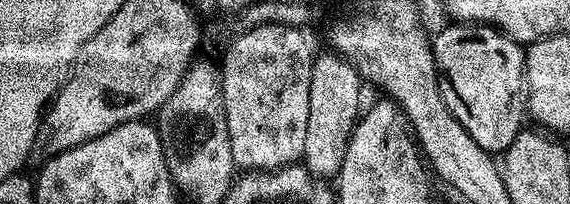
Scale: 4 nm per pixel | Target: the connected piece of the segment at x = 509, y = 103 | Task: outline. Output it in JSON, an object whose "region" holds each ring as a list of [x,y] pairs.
{"region":[[[451,24],[439,35],[434,35],[435,68],[439,72],[439,91],[453,116],[481,144],[481,148],[492,152],[502,152],[513,144],[524,125],[525,118],[525,71],[527,59],[520,43],[501,30],[486,24]]]}

